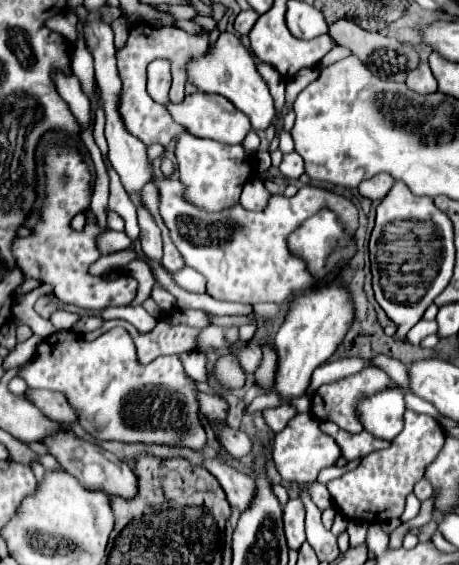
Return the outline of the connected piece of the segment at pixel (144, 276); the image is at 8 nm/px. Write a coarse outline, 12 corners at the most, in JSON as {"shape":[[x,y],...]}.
{"shape":[[133,261],[123,271],[139,284],[133,304],[143,304],[153,290],[153,274],[143,261]]}

